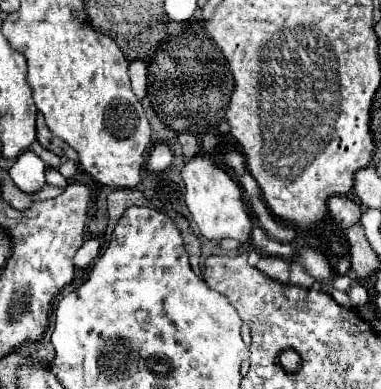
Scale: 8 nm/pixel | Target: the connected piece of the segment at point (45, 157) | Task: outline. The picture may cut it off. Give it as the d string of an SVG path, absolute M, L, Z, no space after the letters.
M34 141L28 149L25 149L24 151L34 151L36 155L38 155L45 163L46 166L48 167L53 167L55 169L59 169L59 167L62 164L61 158L52 153L51 151L44 149L38 141Z

